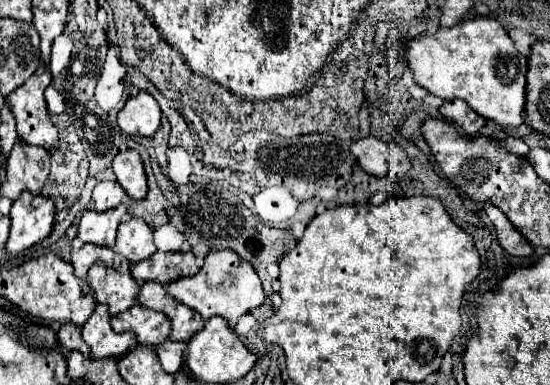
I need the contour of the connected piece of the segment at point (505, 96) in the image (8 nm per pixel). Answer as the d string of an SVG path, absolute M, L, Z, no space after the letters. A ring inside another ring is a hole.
M487 17L465 19L455 27L441 27L431 35L419 35L405 41L405 63L413 71L413 79L417 85L427 89L429 93L449 101L449 99L463 99L469 107L479 113L481 117L495 121L503 129L519 127L523 123L525 111L525 75L527 75L527 59L515 49L513 41L509 39L507 31L495 21Z

